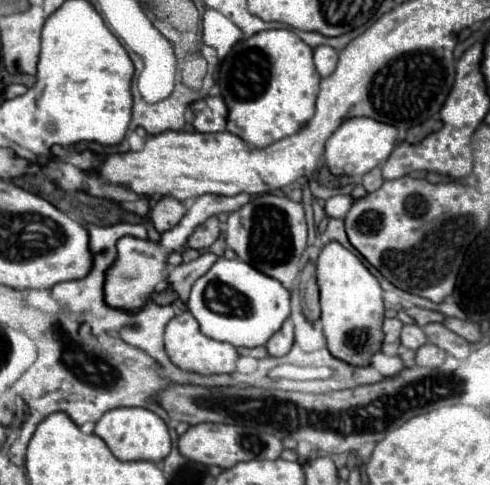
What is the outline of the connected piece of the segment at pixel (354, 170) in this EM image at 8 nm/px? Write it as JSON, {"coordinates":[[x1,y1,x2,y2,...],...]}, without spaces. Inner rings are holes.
{"coordinates":[[355,117,355,119,343,121,341,127,327,139,323,159,329,171,337,177,365,175,391,155,395,143,397,143,397,129,393,129,391,125,381,125,379,121,373,121,369,117]]}

